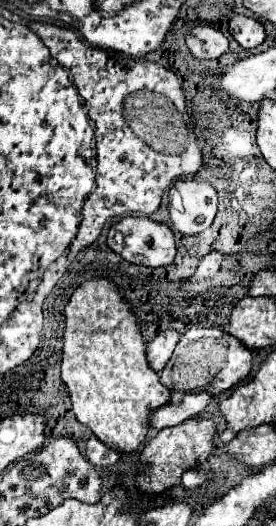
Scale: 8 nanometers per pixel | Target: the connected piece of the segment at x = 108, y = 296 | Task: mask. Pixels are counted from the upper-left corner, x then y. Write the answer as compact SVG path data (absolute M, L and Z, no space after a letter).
M93 278L81 284L71 296L67 308L67 326L65 326L65 348L63 348L63 364L61 378L69 388L69 396L73 402L73 412L81 424L91 428L91 432L103 440L109 448L119 450L121 454L133 454L143 448L147 442L151 424L149 416L165 406L171 398L171 390L159 382L155 370L149 368L145 358L145 342L141 330L137 326L137 318L123 302L115 284L107 278Z

